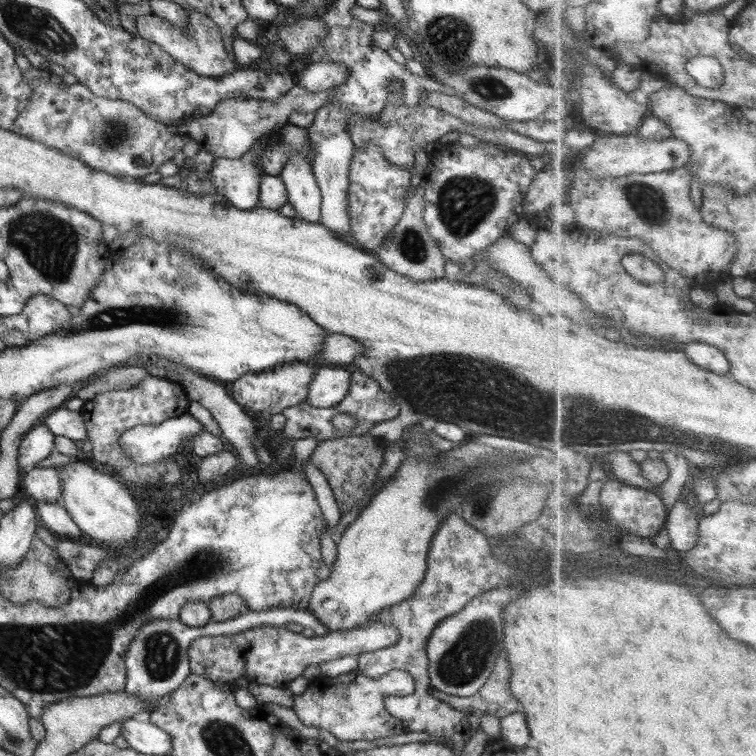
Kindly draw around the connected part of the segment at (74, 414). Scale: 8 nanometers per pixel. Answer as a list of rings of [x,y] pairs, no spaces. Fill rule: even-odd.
[[[62,406],[50,412],[44,420],[50,433],[56,436],[66,436],[70,440],[84,442],[87,438],[87,429],[80,411],[72,411]]]

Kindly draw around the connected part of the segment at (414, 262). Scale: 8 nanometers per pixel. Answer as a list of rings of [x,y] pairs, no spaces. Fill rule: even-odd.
[[[422,185],[414,191],[410,188],[408,198],[404,200],[404,213],[397,226],[388,233],[382,241],[382,245],[373,254],[390,270],[415,280],[415,282],[427,282],[429,280],[444,277],[444,263],[447,261],[442,254],[440,246],[434,242],[434,238],[428,234],[424,217],[424,194]]]

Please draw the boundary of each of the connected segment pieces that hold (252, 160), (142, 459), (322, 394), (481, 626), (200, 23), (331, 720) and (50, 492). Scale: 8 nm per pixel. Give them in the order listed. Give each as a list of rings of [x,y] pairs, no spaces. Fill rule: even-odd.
[[[264,135],[252,149],[237,160],[215,158],[211,170],[217,194],[225,196],[239,210],[254,210],[259,206],[260,178],[265,175],[259,168],[257,157],[265,150],[268,136]]]
[[[187,412],[158,425],[134,426],[120,435],[119,444],[136,464],[158,464],[173,457],[183,439],[194,438],[200,432],[204,432],[203,425]]]
[[[316,366],[306,401],[316,408],[332,408],[348,394],[351,373],[337,366]]]
[[[514,586],[496,587],[474,597],[462,610],[438,623],[426,646],[432,689],[462,698],[480,691],[494,670],[495,661],[504,654],[502,609],[519,593]]]
[[[188,10],[186,13],[188,13],[190,25],[186,32],[182,32],[180,28],[176,28],[168,20],[150,13],[135,19],[138,34],[142,38],[158,44],[176,62],[180,62],[182,66],[186,66],[188,70],[192,70],[192,72],[196,72],[200,76],[219,78],[226,76],[226,74],[232,74],[238,68],[238,64],[228,57],[220,26],[202,12]]]
[[[358,668],[338,677],[318,675],[310,680],[307,690],[294,696],[292,710],[302,724],[328,730],[338,740],[376,740],[409,732],[402,721],[392,716],[385,707],[385,699],[409,696],[415,692],[415,680],[403,670],[390,670],[380,678],[370,678]]]
[[[34,467],[22,473],[22,495],[40,502],[59,502],[62,496],[62,471],[58,467]]]

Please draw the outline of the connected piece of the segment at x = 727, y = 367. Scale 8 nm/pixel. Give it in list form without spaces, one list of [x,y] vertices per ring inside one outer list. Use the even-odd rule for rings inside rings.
[[[704,341],[684,345],[684,349],[692,361],[702,368],[713,370],[718,374],[728,374],[732,370],[732,361],[722,349]]]

